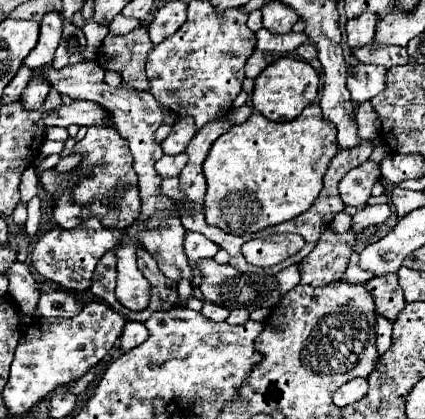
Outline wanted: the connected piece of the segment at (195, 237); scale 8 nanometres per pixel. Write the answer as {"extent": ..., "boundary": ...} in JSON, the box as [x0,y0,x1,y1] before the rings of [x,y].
{"extent":[183,232,219,288],"boundary":[[[187,232],[185,234],[185,242],[183,242],[183,250],[187,254],[189,266],[193,270],[193,278],[191,278],[191,286],[199,288],[203,274],[199,270],[199,262],[213,258],[219,252],[219,246],[215,246],[211,240],[207,240],[203,234],[195,234],[195,232]]]}

